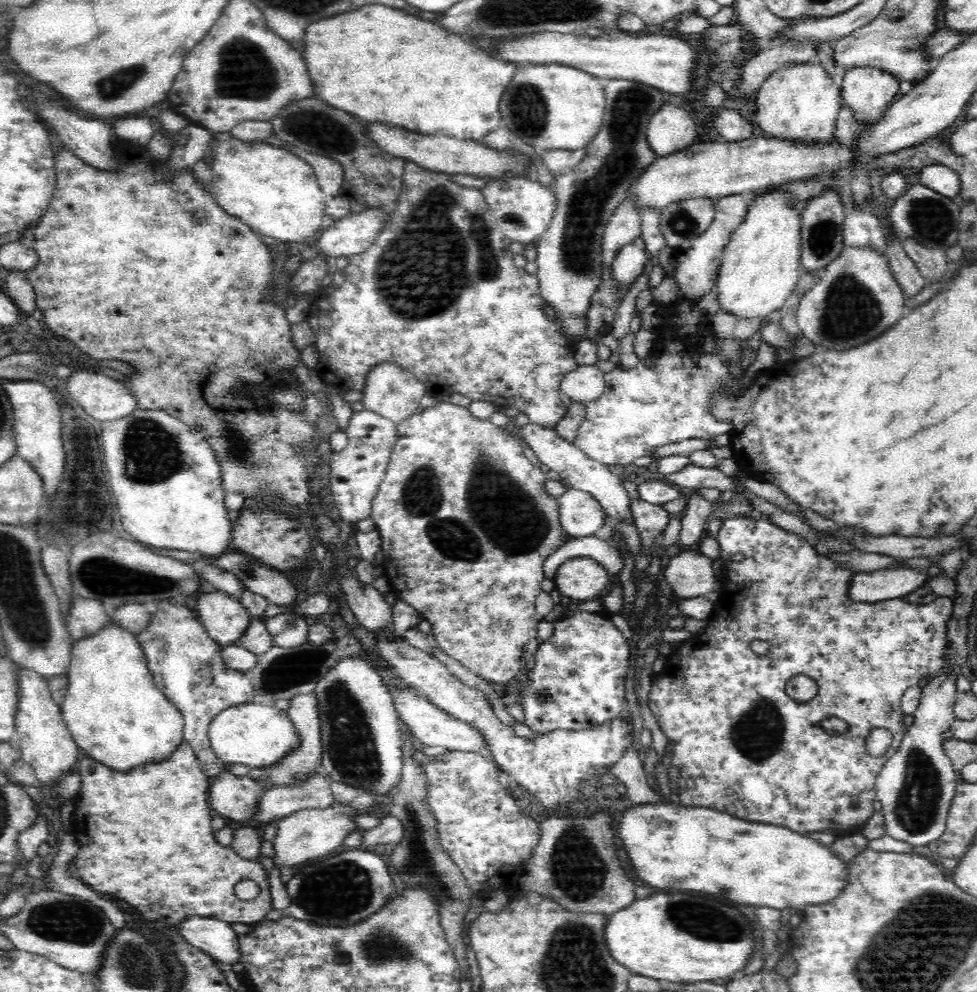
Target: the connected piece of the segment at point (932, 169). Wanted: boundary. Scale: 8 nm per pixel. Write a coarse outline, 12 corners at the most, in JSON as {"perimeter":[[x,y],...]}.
{"perimeter":[[942,165],[922,167],[918,182],[958,199],[959,176]]}

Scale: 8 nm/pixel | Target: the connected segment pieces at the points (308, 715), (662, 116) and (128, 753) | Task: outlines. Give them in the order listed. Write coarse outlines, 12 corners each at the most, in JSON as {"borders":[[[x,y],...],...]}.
{"borders":[[[316,692],[286,710],[300,746],[266,768],[266,786],[322,770]],[[680,102],[664,103],[647,125],[659,157],[698,141]],[[136,633],[72,644],[73,742],[128,772],[170,758],[184,719]]]}

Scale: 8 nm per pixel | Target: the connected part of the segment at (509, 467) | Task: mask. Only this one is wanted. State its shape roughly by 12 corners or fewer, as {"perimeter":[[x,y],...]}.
{"perimeter":[[399,422],[371,516],[440,648],[523,673],[568,540],[518,438]]}

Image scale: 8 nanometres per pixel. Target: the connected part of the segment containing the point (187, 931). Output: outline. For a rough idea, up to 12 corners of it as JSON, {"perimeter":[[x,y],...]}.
{"perimeter":[[192,917],[179,933],[219,965],[239,969],[230,924]]}

